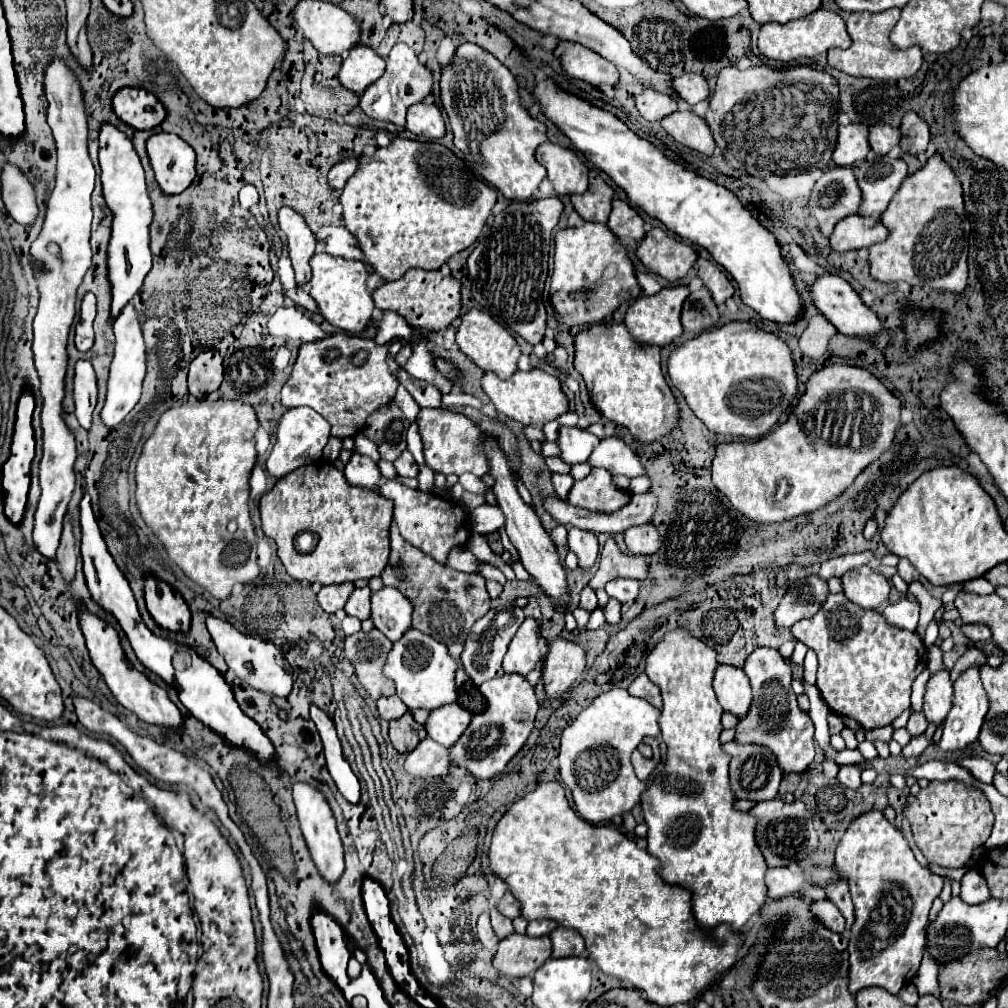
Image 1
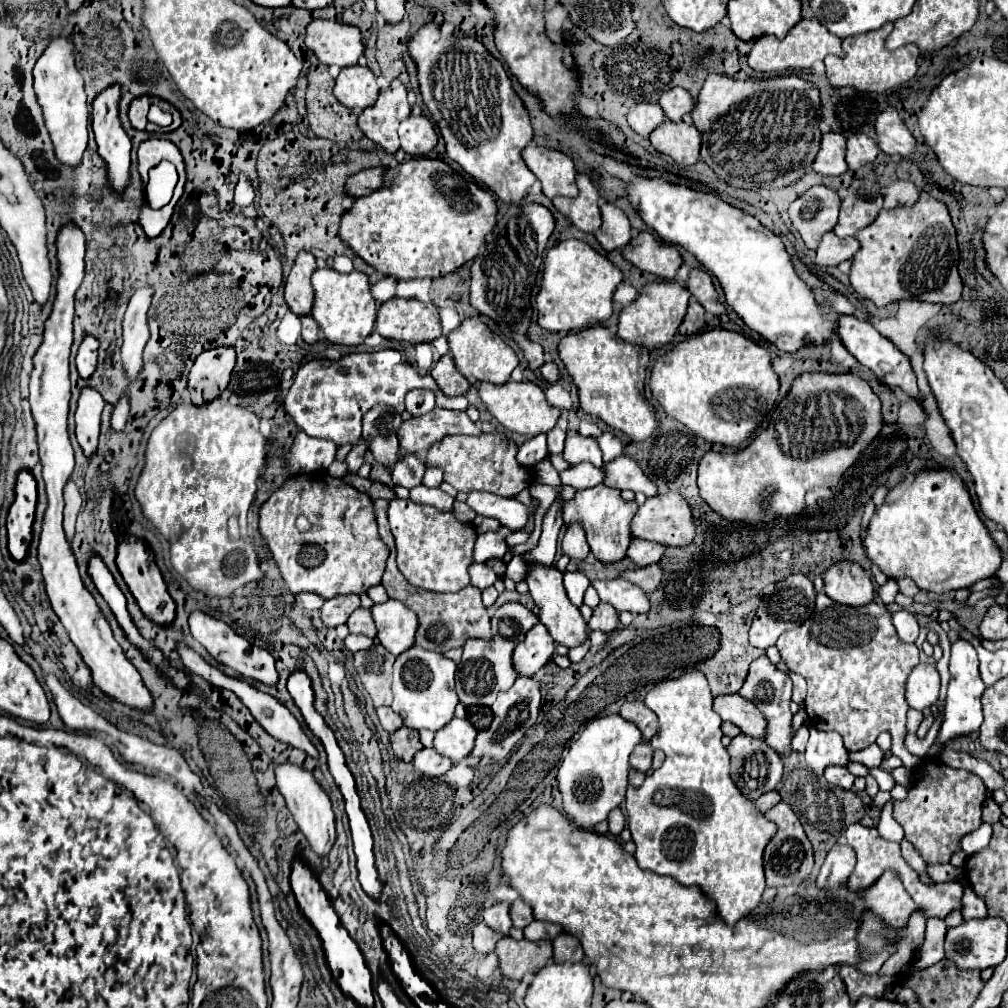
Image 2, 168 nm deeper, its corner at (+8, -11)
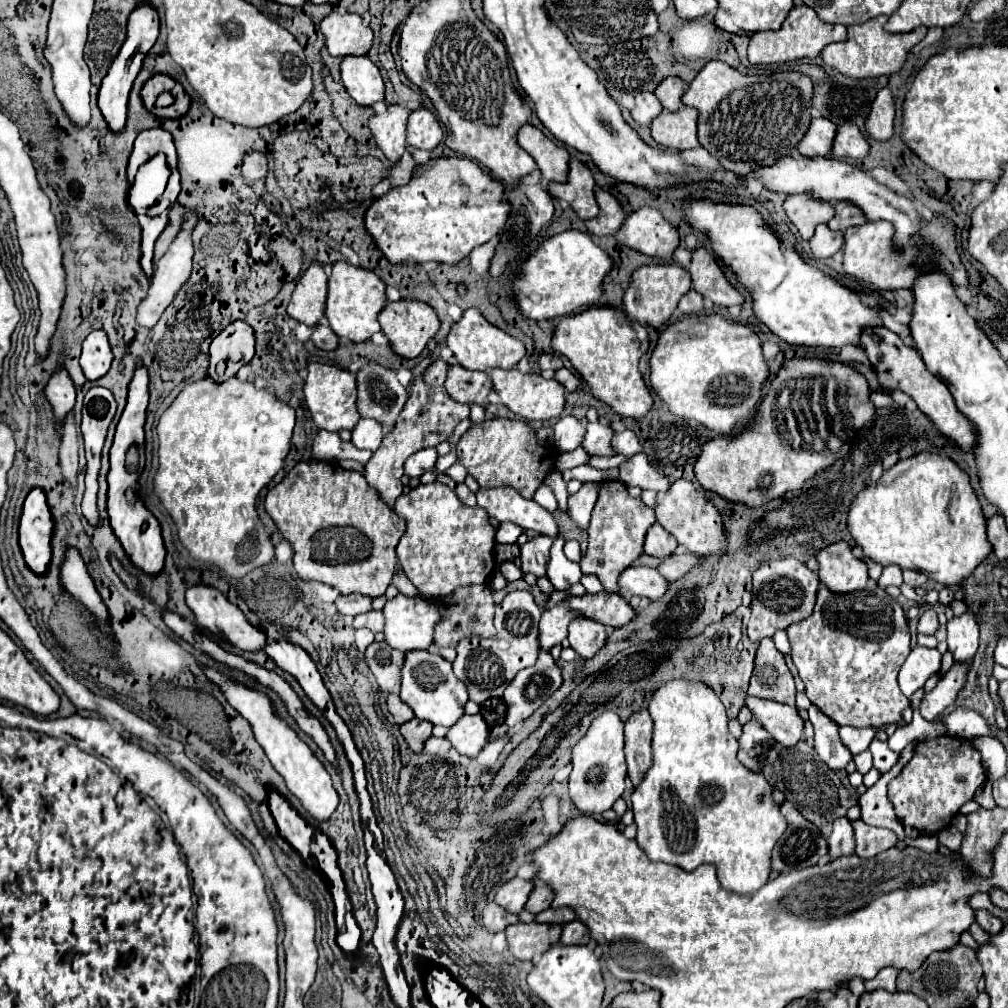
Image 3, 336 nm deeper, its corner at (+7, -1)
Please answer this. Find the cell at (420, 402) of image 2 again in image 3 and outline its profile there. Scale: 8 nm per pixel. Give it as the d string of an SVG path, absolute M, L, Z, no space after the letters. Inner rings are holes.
M435 360L427 370L425 370L425 374L423 374L423 380L425 380L425 384L429 384L429 386L443 386L443 382L445 382L445 372L447 372L447 364L443 362L443 360Z

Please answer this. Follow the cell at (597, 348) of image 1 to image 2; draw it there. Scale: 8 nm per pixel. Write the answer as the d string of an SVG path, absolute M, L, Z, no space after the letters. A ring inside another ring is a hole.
M592 326L566 334L558 346L560 358L578 386L580 406L584 412L602 418L610 428L624 432L632 442L646 440L658 426L654 406L644 398L644 378L648 368L648 350L624 342L606 326Z

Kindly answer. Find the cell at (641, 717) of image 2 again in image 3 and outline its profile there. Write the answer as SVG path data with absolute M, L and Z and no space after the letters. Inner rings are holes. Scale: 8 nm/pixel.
M647 708L635 710L625 720L625 756L633 786L637 786L643 774L651 768L651 734L653 720Z

